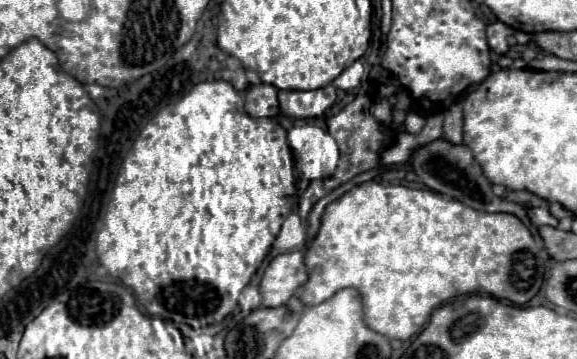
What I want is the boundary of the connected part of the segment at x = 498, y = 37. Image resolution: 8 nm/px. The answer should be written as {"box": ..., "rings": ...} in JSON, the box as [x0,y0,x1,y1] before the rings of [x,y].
{"box":[486,22,512,54],"rings":[[[494,22],[486,28],[486,36],[488,36],[488,46],[498,52],[504,54],[508,52],[508,36],[512,34],[512,28],[506,26],[504,22]]]}

